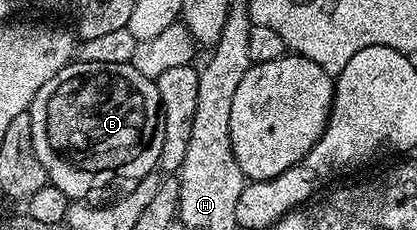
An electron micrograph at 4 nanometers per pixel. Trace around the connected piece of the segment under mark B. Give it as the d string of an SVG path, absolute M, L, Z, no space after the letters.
M74 60L59 72L55 72L55 76L51 76L51 80L47 80L47 84L43 84L43 88L39 88L39 92L35 92L33 103L29 105L27 113L31 120L31 140L35 144L35 156L39 156L39 164L43 164L48 185L59 188L59 192L66 194L70 200L88 199L90 197L88 194L92 190L97 190L100 186L115 181L116 178L136 180L152 174L158 169L157 161L159 160L159 152L163 148L163 140L159 133L161 101L159 100L157 84L154 79L135 72L135 68L130 63L95 64L94 62Z

